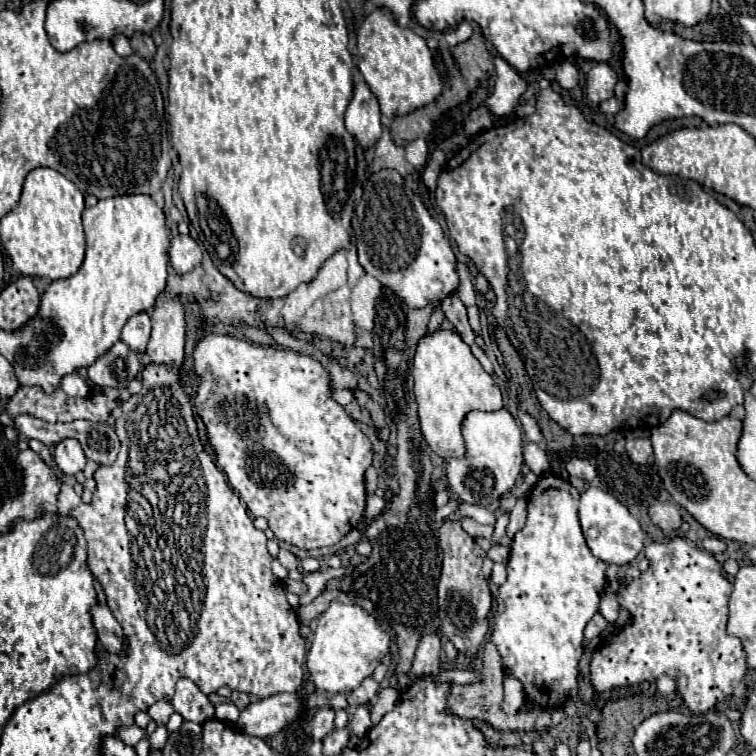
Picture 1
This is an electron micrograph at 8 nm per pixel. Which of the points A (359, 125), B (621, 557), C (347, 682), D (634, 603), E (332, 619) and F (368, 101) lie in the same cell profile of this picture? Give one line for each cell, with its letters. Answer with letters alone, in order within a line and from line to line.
A F
B
C E
D

